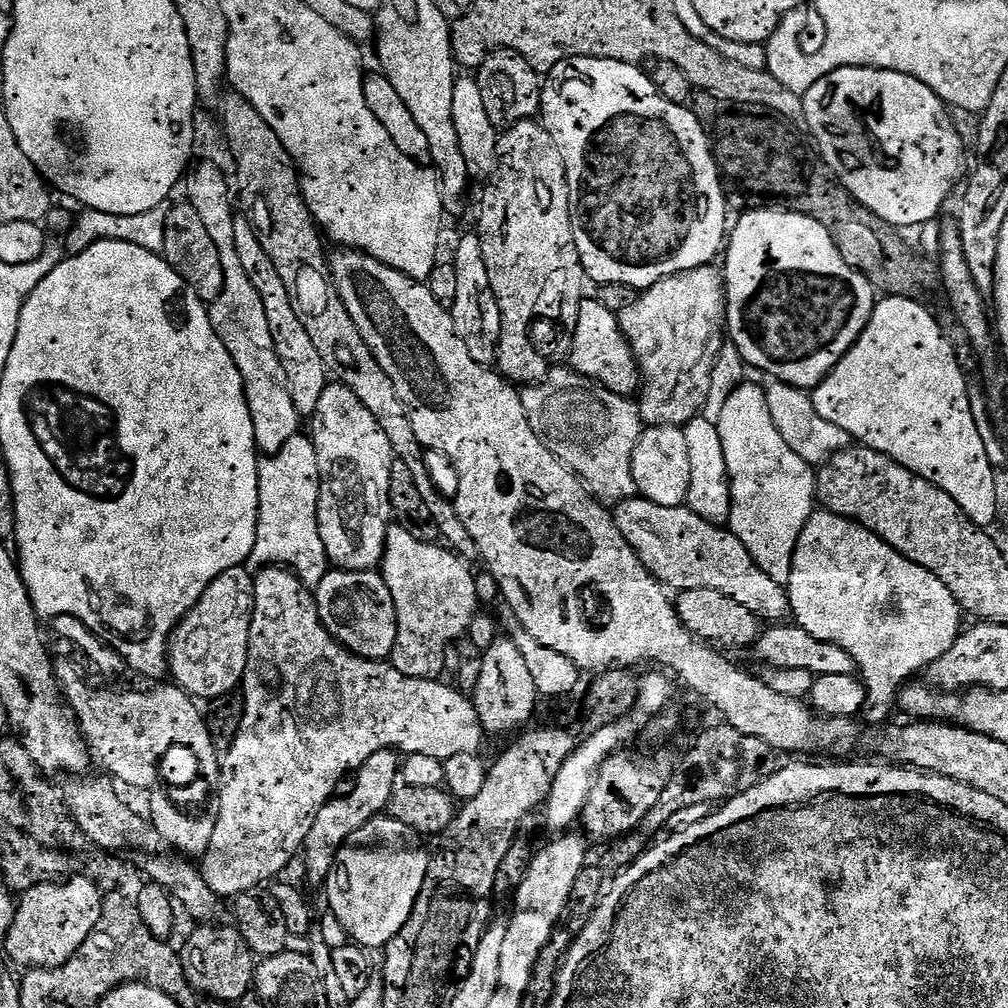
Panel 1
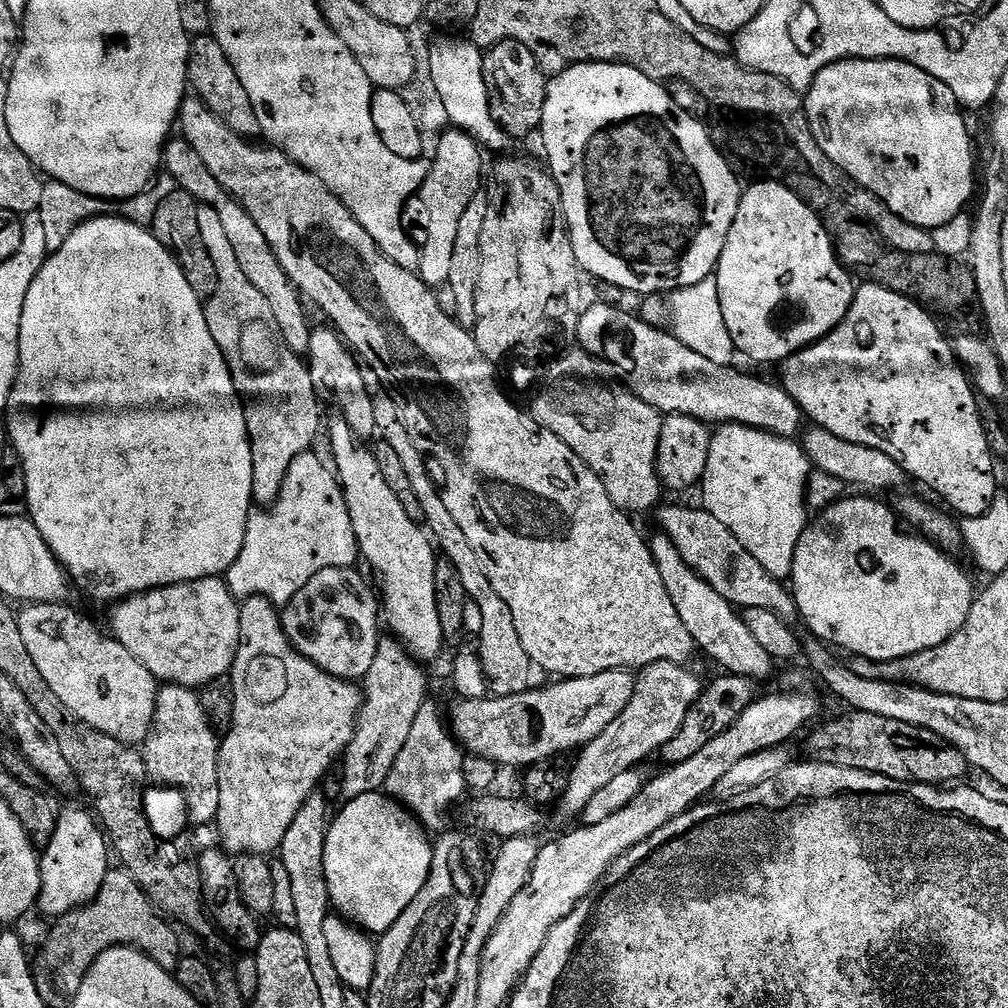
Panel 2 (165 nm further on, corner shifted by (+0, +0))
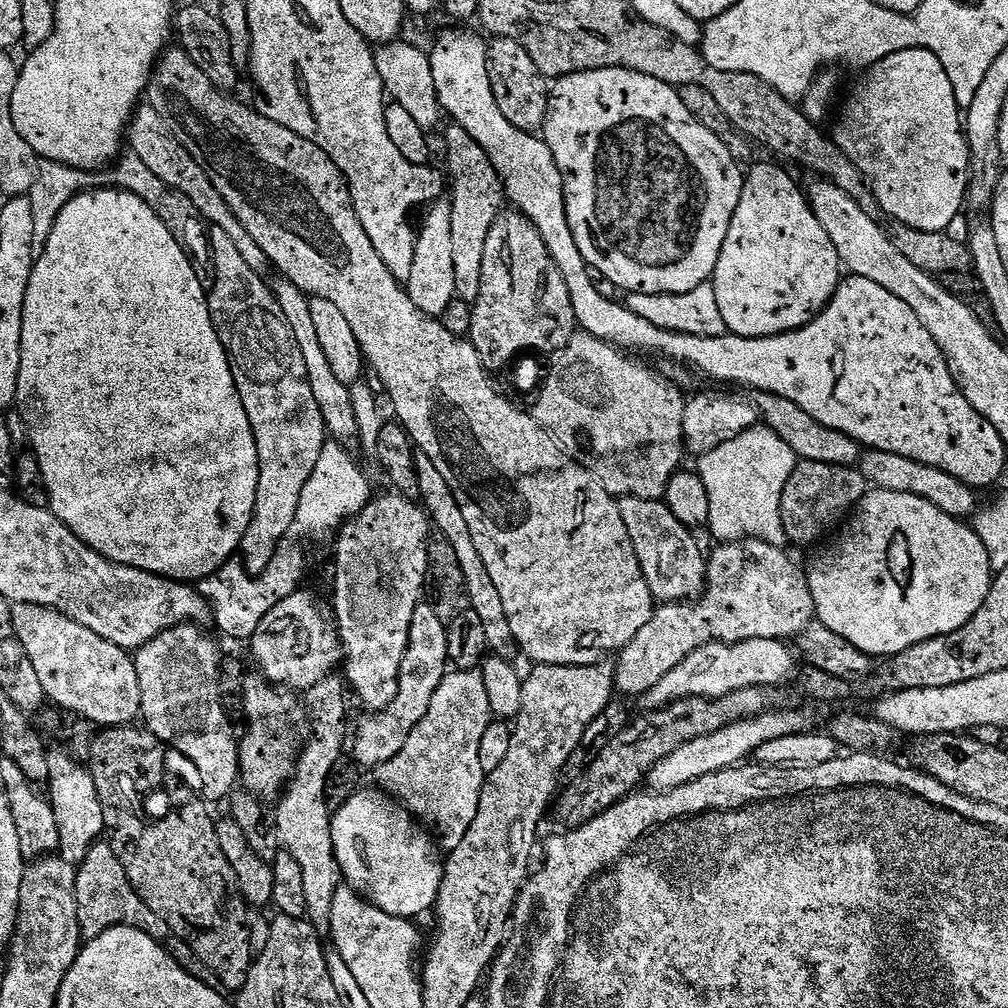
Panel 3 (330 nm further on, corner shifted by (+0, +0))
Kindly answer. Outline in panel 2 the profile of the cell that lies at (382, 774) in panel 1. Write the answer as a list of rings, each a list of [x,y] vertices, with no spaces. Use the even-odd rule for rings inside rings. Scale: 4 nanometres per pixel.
[[[381,639],[374,666],[370,666],[362,681],[364,705],[360,707],[356,733],[342,757],[345,801],[381,791],[386,778],[390,778],[390,770],[394,770],[394,762],[398,762],[398,754],[402,754],[402,746],[406,746],[406,738],[410,738],[414,718],[418,718],[418,710],[422,710],[429,699],[428,676],[420,668],[423,668],[421,661],[401,641]]]

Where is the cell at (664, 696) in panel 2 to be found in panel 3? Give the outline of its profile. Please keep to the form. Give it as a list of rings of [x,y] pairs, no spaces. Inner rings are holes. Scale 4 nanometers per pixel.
[[[754,639],[741,644],[714,644],[702,646],[680,662],[658,686],[654,686],[642,698],[643,707],[648,710],[667,708],[676,700],[686,698],[706,698],[713,700],[726,694],[734,694],[734,690],[742,690],[750,686],[784,686],[796,672],[798,656],[791,647],[782,640]]]

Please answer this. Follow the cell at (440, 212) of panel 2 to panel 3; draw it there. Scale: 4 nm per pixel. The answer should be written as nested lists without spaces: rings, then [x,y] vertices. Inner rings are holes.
[[[444,198],[435,201],[423,213],[423,215],[425,214],[424,225],[419,225],[418,228],[416,249],[414,250],[414,266],[410,270],[410,278],[406,281],[406,287],[414,306],[418,306],[418,310],[422,310],[422,314],[437,318],[446,310],[446,306],[450,306],[452,300],[457,299],[456,283],[454,282],[454,241],[450,234],[451,213],[451,203]]]

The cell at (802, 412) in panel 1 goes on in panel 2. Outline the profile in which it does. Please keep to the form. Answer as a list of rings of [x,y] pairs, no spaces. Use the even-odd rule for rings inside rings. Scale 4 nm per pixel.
[[[809,427],[803,433],[802,447],[815,471],[834,474],[834,478],[838,478],[846,486],[852,487],[853,484],[856,487],[853,489],[856,490],[871,490],[876,494],[884,494],[880,492],[886,491],[887,488],[900,488],[910,480],[904,467],[894,462],[890,454],[882,454],[882,450],[874,450],[870,446],[846,442],[846,438],[838,438],[838,434],[830,434],[830,430],[825,428]]]

